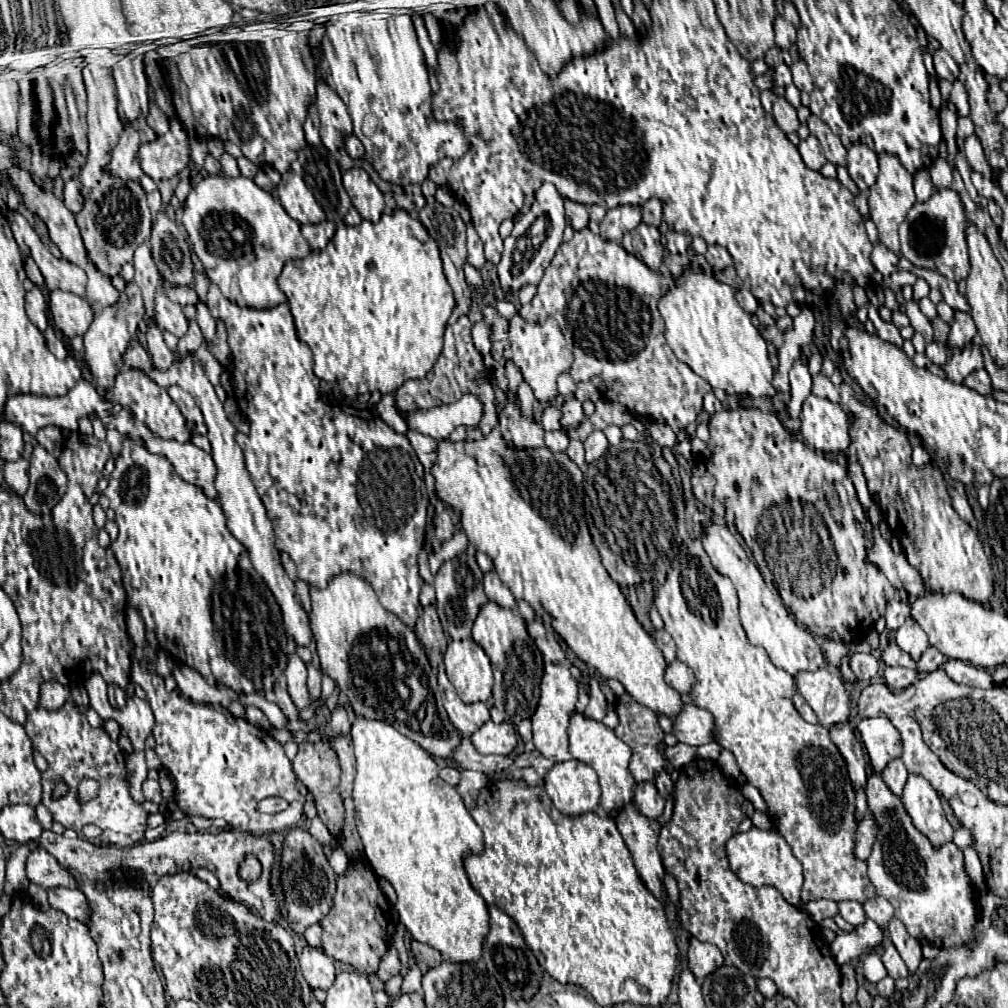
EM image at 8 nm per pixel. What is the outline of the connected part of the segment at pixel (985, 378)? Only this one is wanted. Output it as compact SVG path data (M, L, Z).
M977 370L977 372L971 372L967 378L965 378L965 382L963 382L967 388L973 388L973 390L977 390L979 394L983 394L983 396L987 396L987 394L991 394L993 392L993 388L991 388L991 380L989 380L989 374L985 372L985 370Z

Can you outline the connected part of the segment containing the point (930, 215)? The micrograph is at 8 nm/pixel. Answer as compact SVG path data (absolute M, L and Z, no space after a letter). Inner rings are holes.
M951 188L937 190L927 202L915 202L899 226L901 254L917 268L937 270L949 280L961 282L969 274L969 256L965 244L965 210L961 198Z

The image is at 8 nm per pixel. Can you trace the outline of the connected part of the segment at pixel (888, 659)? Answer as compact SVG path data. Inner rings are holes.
M893 640L883 652L883 662L887 666L909 666L909 668L915 668L915 662L911 660L909 654L903 654L903 651L898 647Z

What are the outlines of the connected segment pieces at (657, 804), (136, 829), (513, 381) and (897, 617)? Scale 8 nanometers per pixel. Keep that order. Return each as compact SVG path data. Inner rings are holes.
M653 782L637 784L635 794L633 794L633 802L635 802L637 810L647 818L659 818L663 814L665 802L661 800L657 788L653 788Z
M67 700L59 710L49 712L45 708L37 708L31 712L27 716L25 730L33 740L35 750L49 762L49 768L43 772L43 804L53 814L55 822L75 830L79 836L83 836L83 824L95 824L103 830L103 844L133 846L143 840L143 832L147 828L147 812L143 806L133 804L129 782L125 780L125 758L103 728L91 728L87 716L81 714L71 700ZM83 778L95 778L99 782L97 798L87 804L77 802L77 784ZM57 782L67 784L67 794L63 798L51 796Z
M507 360L507 364L505 364L505 372L507 372L507 380L509 380L509 388L511 388L511 392L515 394L515 390L517 390L517 386L519 386L519 382L523 380L523 376L521 376L521 372L519 372L519 368L513 364L513 360Z
M891 600L891 602L887 604L885 620L887 620L887 628L889 628L889 630L897 630L909 616L910 606L907 602Z

